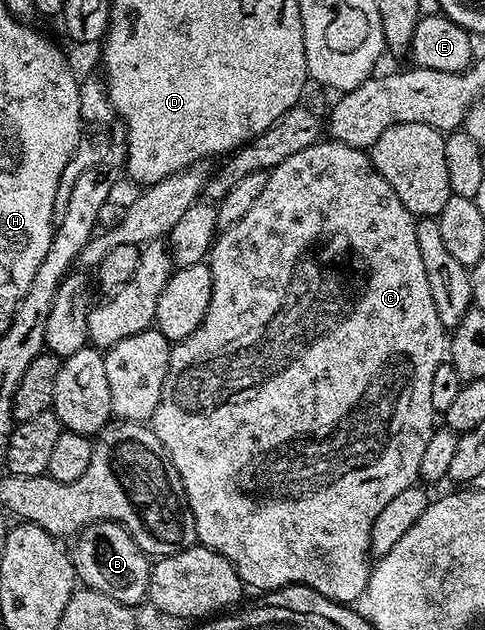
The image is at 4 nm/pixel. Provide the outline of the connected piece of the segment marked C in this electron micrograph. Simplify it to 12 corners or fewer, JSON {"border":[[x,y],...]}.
{"border":[[364,149],[216,235],[149,424],[248,589],[354,605],[449,352]]}

